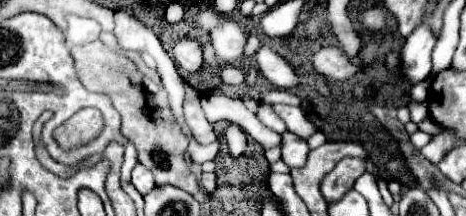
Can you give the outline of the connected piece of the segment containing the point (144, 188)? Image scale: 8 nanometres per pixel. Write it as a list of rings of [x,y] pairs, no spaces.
[[[141,163],[133,169],[133,185],[141,195],[147,195],[155,187],[155,179],[153,179],[151,171],[147,167],[143,167]]]

